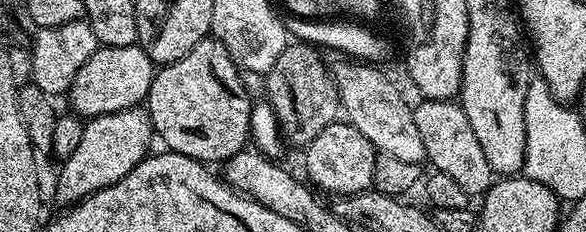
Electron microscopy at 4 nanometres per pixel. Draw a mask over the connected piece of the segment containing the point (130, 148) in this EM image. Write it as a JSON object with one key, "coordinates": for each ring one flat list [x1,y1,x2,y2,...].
{"coordinates":[[132,109,86,120,81,142,68,159,62,160,55,195,63,205,74,205,128,175,152,150,153,128,146,110]]}

